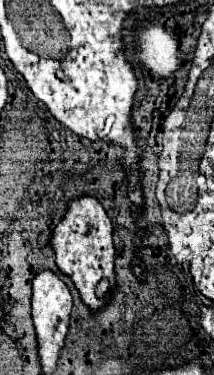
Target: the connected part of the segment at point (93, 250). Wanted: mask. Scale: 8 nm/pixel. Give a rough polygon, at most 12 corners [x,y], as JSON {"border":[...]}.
{"border":[[91,194],[51,232],[59,270],[99,310],[115,286],[113,226]]}

